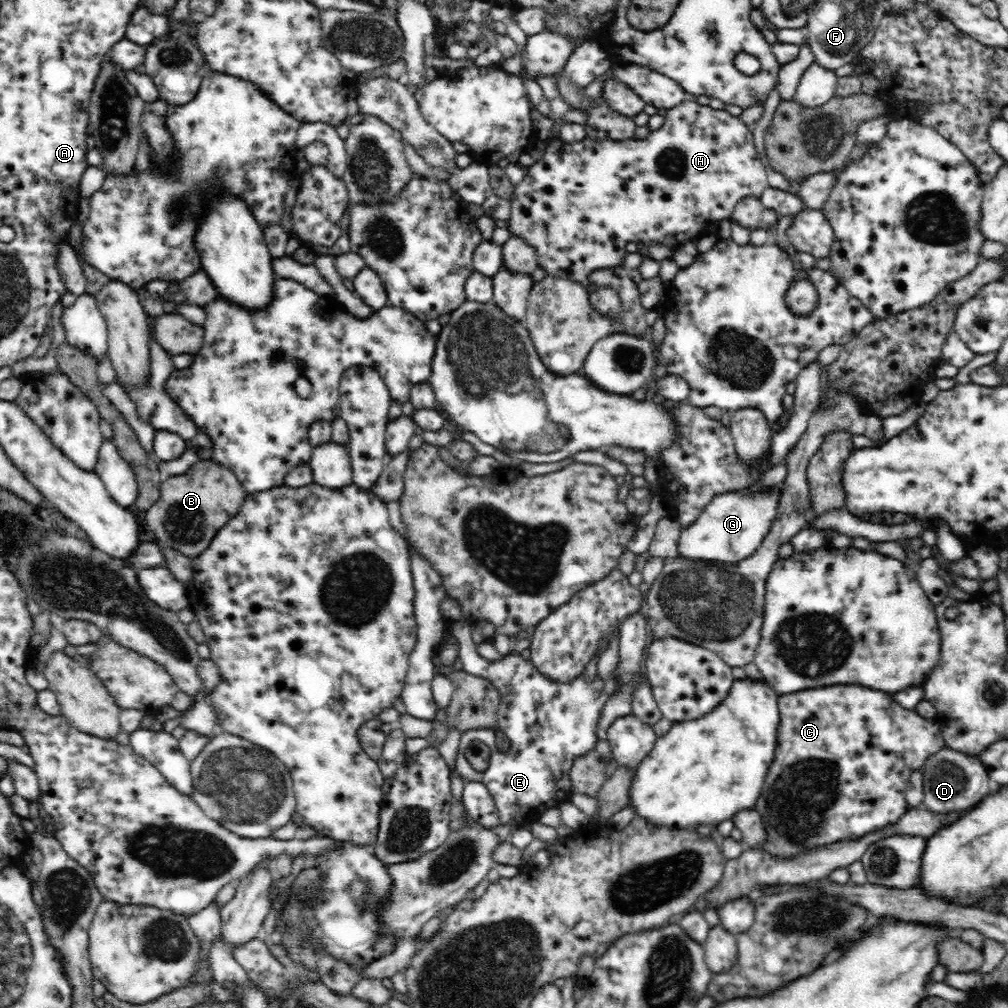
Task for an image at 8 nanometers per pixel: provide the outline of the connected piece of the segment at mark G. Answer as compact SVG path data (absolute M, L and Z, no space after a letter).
M776 485L758 495L746 495L743 490L714 496L700 516L682 529L677 544L678 555L724 564L736 564L752 556L775 521L779 507L779 488L780 485Z

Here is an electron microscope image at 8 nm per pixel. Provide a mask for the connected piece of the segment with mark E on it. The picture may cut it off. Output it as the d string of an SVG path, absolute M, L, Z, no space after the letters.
M463 619L452 624L450 633L460 645L462 670L489 680L500 695L496 728L464 731L453 771L466 782L481 782L488 789L496 811L500 813L500 827L532 824L540 815L550 808L557 808L572 795L570 768L577 756L584 756L596 748L599 741L596 726L600 712L608 698L616 692L616 679L612 677L605 680L597 676L590 681L578 676L570 683L559 683L546 678L536 670L530 659L526 660L520 654L511 652L499 660L482 657L476 649L477 644L472 641L470 624Z

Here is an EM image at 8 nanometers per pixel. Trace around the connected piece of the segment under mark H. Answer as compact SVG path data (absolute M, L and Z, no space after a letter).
M688 97L684 102L667 109L664 117L664 123L658 130L651 131L645 140L620 140L611 139L599 140L588 139L581 142L568 143L560 138L554 138L547 143L544 149L543 157L536 161L529 169L525 170L525 175L518 184L514 186L513 197L511 201L511 213L507 218L507 229L511 236L517 236L525 240L528 244L535 248L537 256L537 266L544 268L546 274L551 274L556 278L564 280L574 280L581 284L588 279L591 272L600 270L600 268L610 268L623 264L624 257L628 254L625 245L628 242L636 242L639 245L648 245L650 242L654 244L662 244L672 251L672 254L680 247L685 247L686 242L695 242L703 236L708 228L710 221L729 220L733 213L734 207L746 196L755 196L760 198L762 191L769 187L767 172L764 165L761 164L756 146L754 145L754 136L748 127L738 116L730 115L725 109L712 109L709 105L700 105L696 101Z

